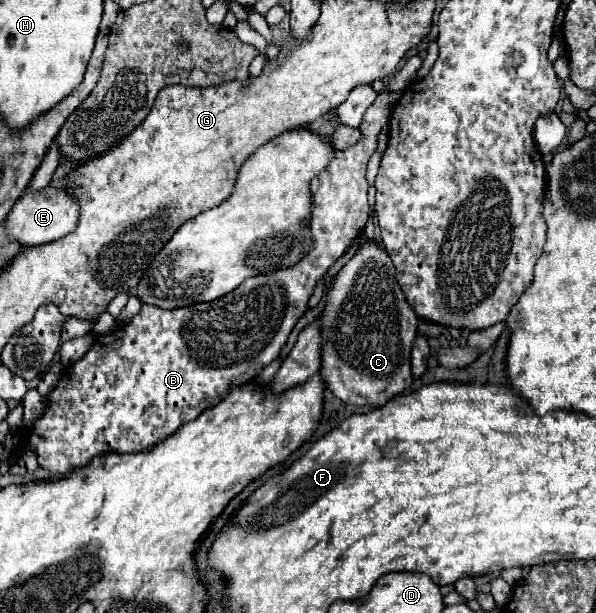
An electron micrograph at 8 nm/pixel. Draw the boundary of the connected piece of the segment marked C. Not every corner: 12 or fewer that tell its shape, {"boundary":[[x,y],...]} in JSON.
{"boundary":[[375,242],[319,316],[327,388],[383,406],[413,382],[417,316]]}

